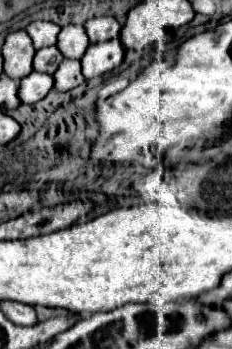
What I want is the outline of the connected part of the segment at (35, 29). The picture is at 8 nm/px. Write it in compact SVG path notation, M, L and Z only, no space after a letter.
M40 20L40 22L32 22L26 26L26 32L32 36L34 40L34 48L40 50L44 46L54 46L58 42L58 32L62 28L54 22L46 22L46 20Z

